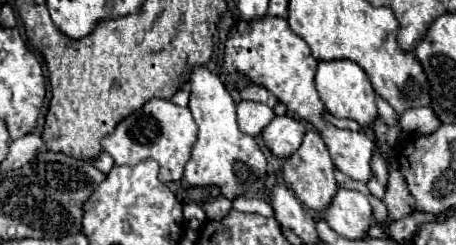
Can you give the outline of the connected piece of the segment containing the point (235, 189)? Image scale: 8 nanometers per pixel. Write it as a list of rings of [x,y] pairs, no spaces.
[[[200,66],[192,70],[188,106],[198,124],[198,142],[192,150],[192,158],[186,164],[184,180],[190,186],[218,186],[230,200],[238,198],[238,194],[254,196],[258,192],[264,192],[266,156],[252,136],[240,132],[236,122],[236,104],[218,74]]]

